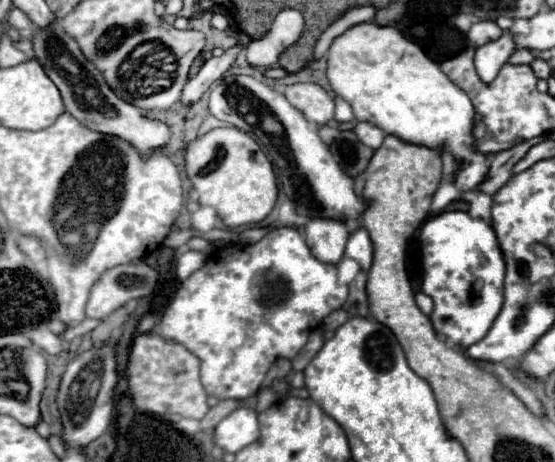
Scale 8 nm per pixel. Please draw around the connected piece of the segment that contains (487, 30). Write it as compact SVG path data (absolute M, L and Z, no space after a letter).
M484 20L484 22L476 22L476 24L468 30L466 38L468 38L468 44L470 44L470 46L478 48L478 46L484 46L484 44L488 44L488 42L492 42L492 40L498 40L498 36L502 36L502 34L504 34L504 30L502 30L496 22Z

